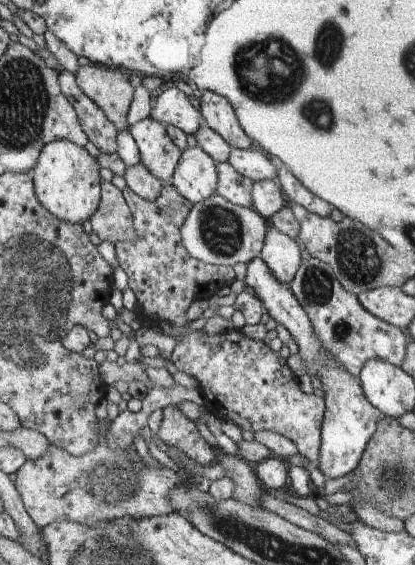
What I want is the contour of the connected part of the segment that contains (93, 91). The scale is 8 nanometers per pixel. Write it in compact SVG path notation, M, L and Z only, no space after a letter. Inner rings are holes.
M91 64L79 67L75 79L80 90L112 121L117 133L129 130L127 115L135 89L126 73Z

